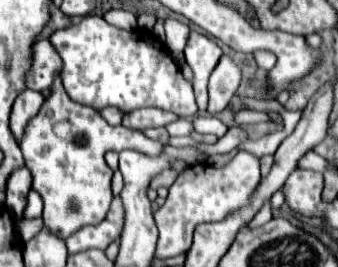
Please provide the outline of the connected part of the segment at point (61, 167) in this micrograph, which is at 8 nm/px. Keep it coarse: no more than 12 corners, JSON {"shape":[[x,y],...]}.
{"shape":[[60,78],[20,144],[62,240],[112,202],[108,150],[160,152]]}

